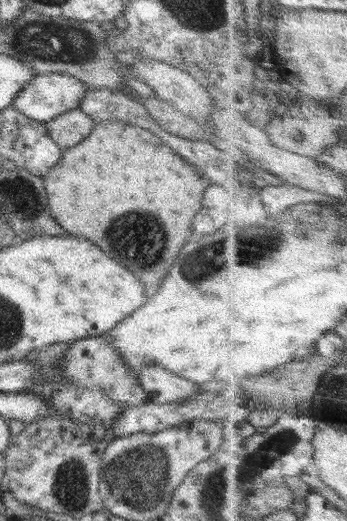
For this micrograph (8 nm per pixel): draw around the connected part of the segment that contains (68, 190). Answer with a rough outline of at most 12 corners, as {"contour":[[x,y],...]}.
{"contour":[[95,124],[44,176],[52,218],[168,274],[210,184],[156,134]]}

